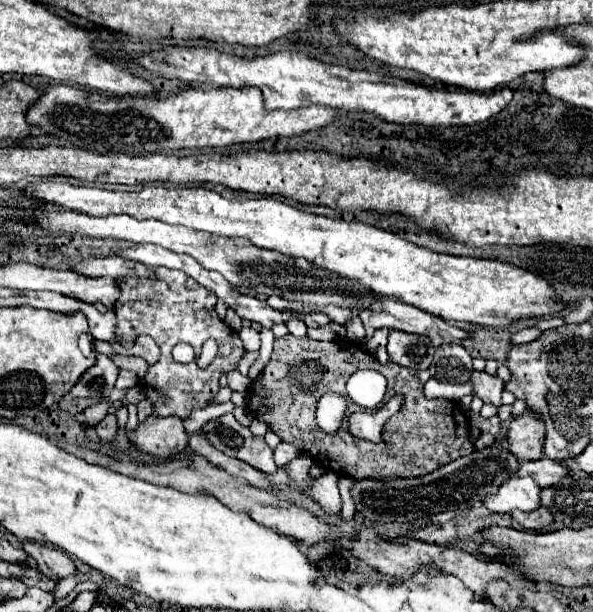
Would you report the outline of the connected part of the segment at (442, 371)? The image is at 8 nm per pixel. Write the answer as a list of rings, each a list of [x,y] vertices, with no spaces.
[[[445,343],[435,349],[429,373],[441,383],[467,383],[471,369],[471,355],[463,347]]]

